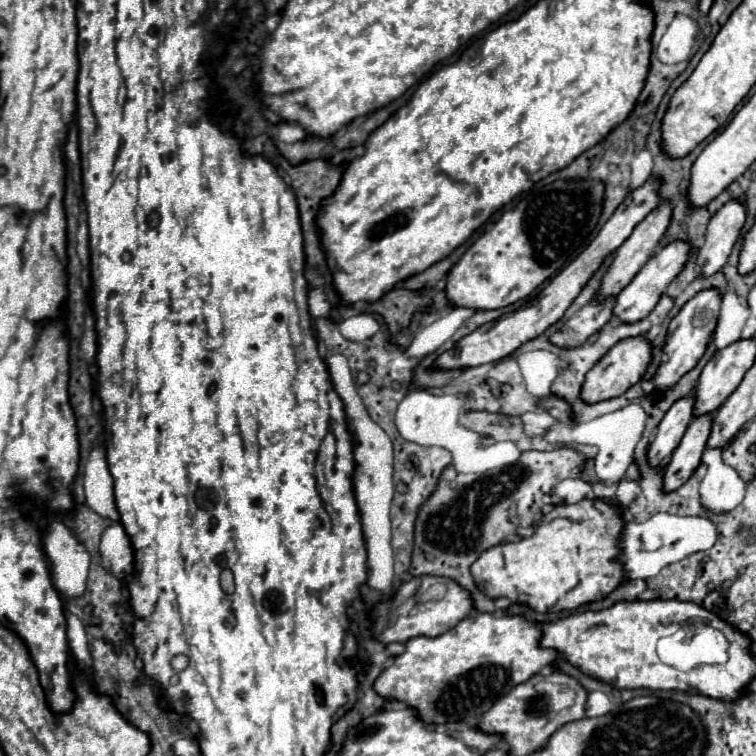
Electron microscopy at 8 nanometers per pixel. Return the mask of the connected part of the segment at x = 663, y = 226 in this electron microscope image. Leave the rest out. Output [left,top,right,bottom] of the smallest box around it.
[598,199,672,301]

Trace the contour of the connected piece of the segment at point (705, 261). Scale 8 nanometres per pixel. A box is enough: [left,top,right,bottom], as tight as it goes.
[696,199,746,275]

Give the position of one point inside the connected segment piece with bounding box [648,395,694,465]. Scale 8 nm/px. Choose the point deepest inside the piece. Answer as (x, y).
(671, 430)

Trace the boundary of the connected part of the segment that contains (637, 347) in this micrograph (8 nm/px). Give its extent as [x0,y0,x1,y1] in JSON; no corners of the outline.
[582,335,652,403]

